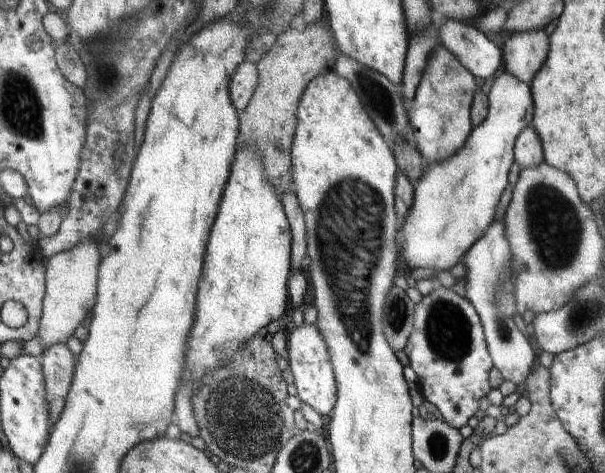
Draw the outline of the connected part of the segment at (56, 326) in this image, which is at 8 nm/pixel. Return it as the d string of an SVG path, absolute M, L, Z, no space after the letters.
M89 240L80 246L59 253L50 259L47 265L47 299L45 313L41 323L39 338L44 349L50 349L59 343L67 343L74 337L76 329L88 319L90 310L94 310L99 302L100 268L102 255L98 249L98 241Z

